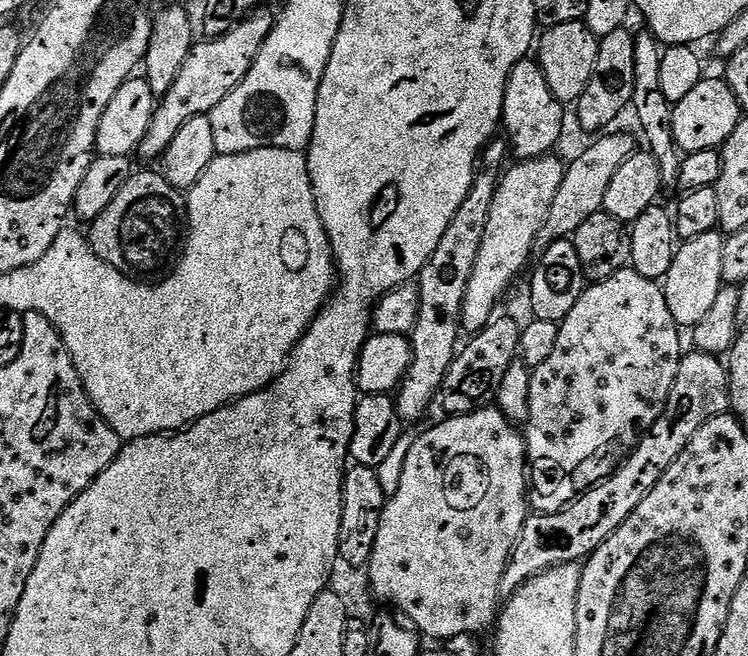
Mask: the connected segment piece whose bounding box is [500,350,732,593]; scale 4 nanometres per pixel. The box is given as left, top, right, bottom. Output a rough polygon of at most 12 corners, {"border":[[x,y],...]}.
{"border":[[680,357],[662,414],[607,480],[529,515],[501,589],[587,560],[710,418],[725,361]]}

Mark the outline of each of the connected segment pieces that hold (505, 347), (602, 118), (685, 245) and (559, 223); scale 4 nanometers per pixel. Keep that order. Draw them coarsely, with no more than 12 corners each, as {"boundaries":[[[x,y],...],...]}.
{"boundaries":[[[497,315],[457,351],[448,416],[489,407],[518,358],[521,321]],[[636,36],[599,37],[598,62],[575,101],[591,134],[632,103]],[[719,231],[683,241],[664,275],[666,306],[691,330],[725,287]],[[615,132],[565,167],[536,239],[544,252],[603,209],[618,166],[638,148]]]}

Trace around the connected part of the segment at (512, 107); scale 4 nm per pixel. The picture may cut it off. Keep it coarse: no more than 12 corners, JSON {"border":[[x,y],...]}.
{"border":[[532,58],[506,78],[502,132],[517,161],[549,155],[565,105]]}

